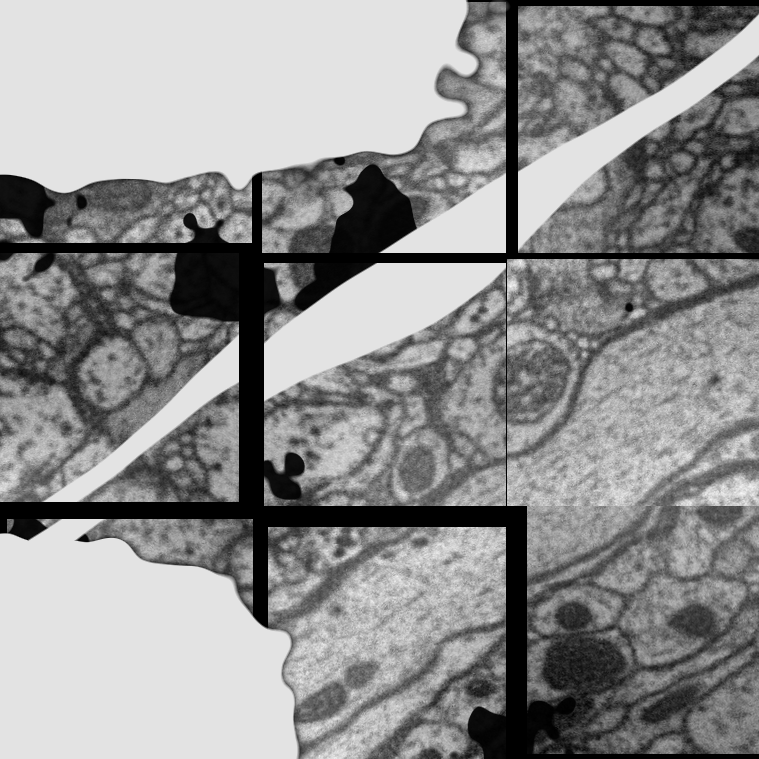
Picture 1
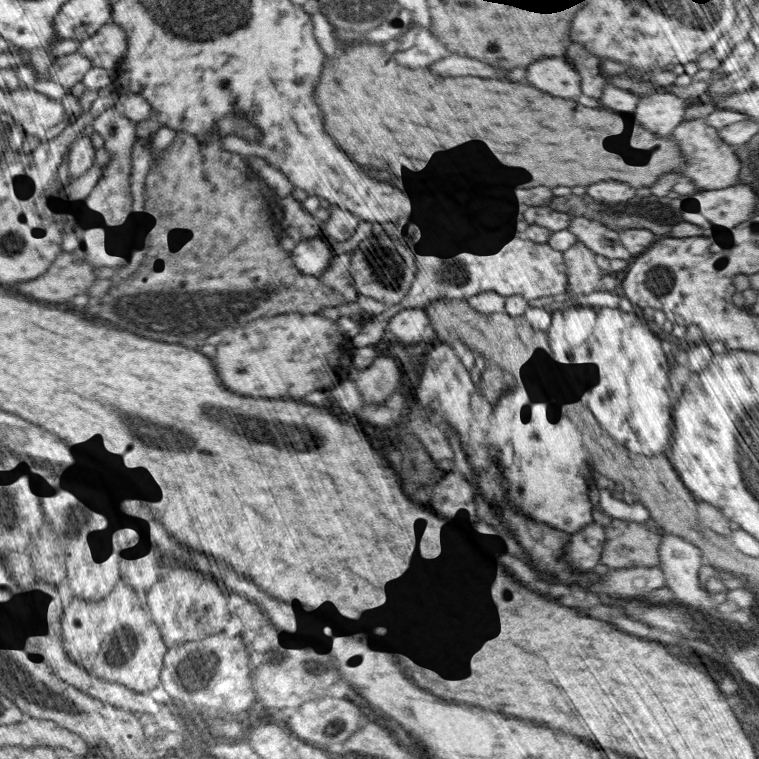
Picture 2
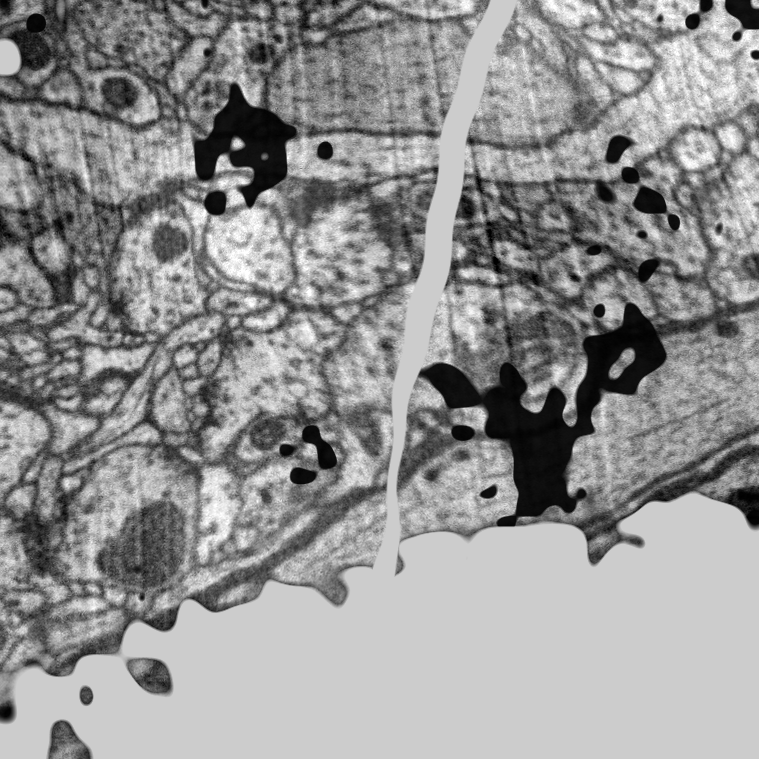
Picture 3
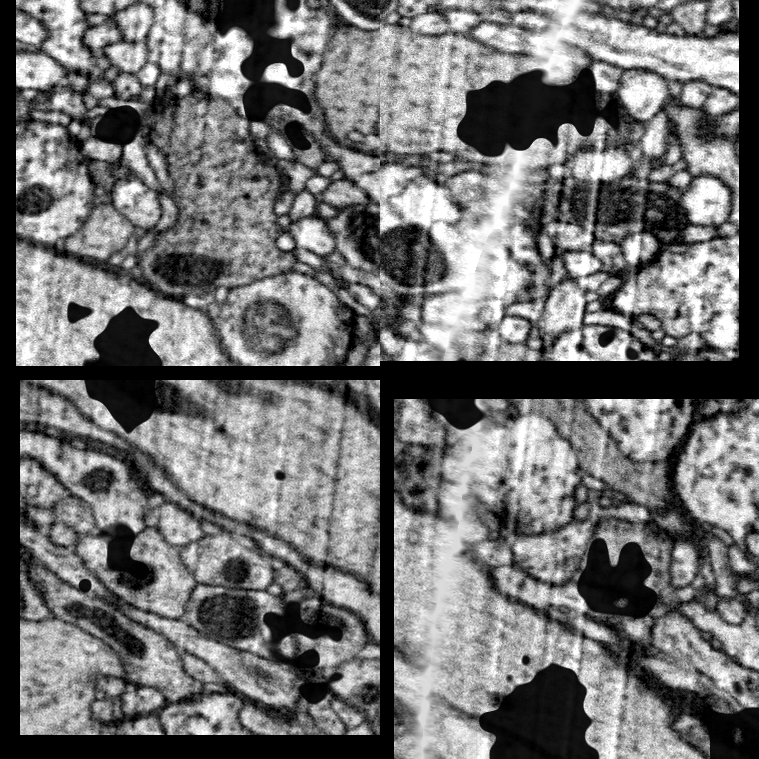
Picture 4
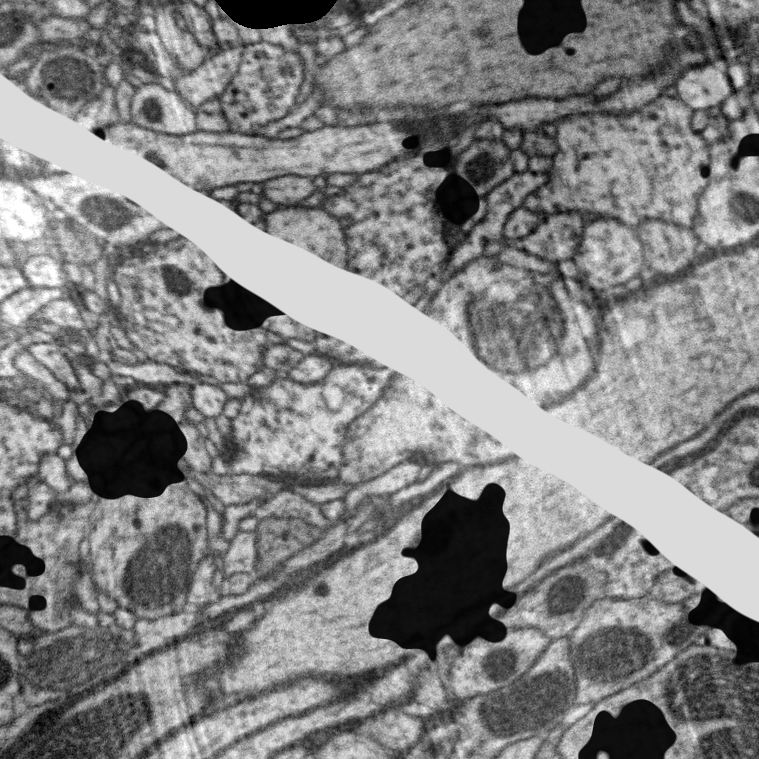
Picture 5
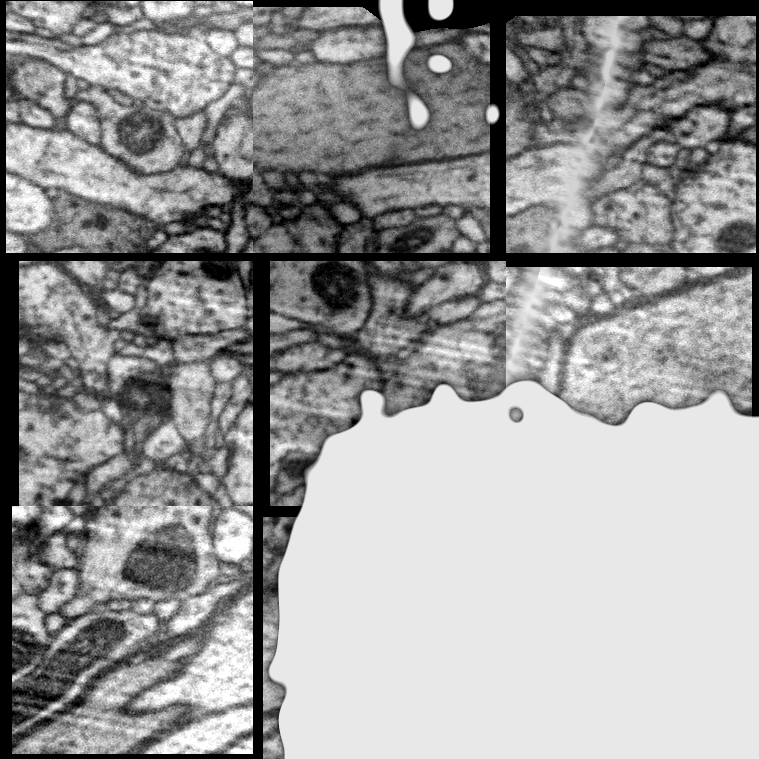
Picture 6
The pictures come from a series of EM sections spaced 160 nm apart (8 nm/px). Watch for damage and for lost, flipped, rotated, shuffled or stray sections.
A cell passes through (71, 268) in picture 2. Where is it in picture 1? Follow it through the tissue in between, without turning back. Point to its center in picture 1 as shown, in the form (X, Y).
(669, 277)

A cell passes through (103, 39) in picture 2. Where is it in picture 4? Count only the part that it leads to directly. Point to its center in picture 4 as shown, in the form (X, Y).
(136, 21)

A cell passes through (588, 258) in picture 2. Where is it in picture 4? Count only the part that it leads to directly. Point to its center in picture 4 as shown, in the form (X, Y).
(563, 311)

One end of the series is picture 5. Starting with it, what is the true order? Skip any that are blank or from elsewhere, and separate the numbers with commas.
5, 3, 6, 1, 4, 2

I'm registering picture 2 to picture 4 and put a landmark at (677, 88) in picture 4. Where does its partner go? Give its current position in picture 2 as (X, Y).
(700, 121)

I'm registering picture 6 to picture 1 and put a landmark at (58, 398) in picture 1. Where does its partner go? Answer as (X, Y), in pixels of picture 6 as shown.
(91, 421)

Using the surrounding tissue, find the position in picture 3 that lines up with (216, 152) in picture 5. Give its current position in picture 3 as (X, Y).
(180, 138)

